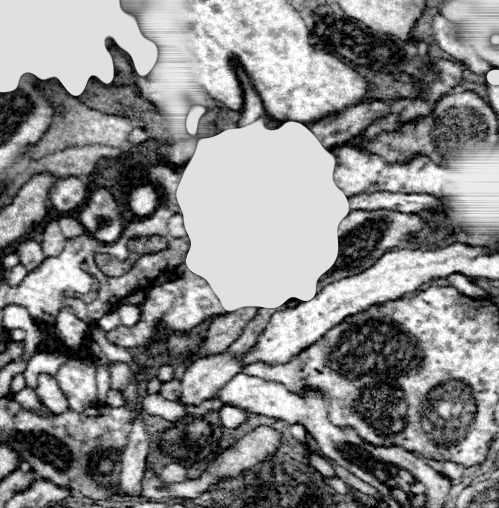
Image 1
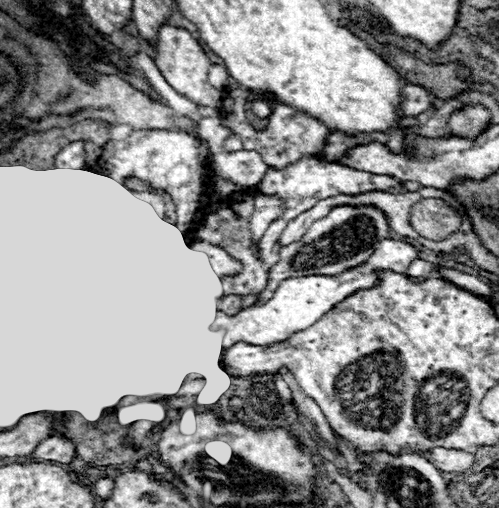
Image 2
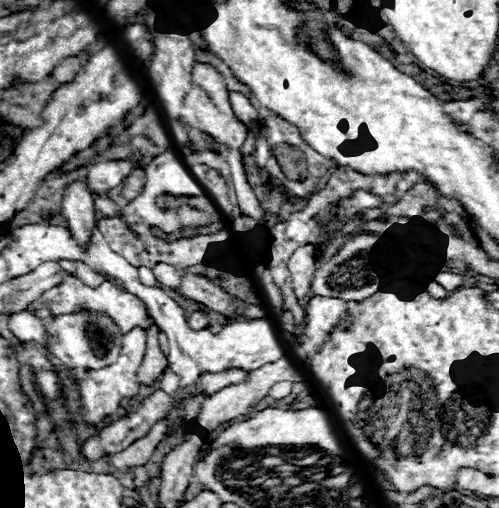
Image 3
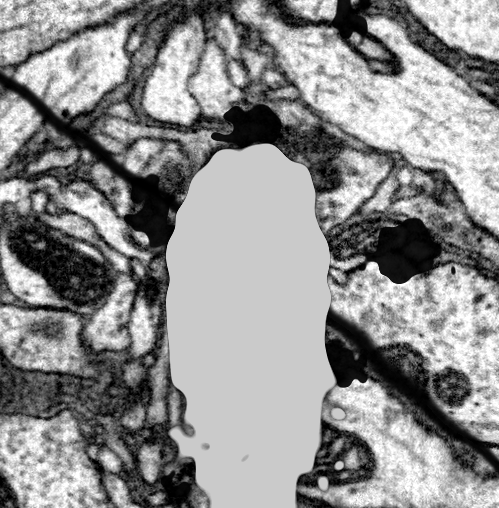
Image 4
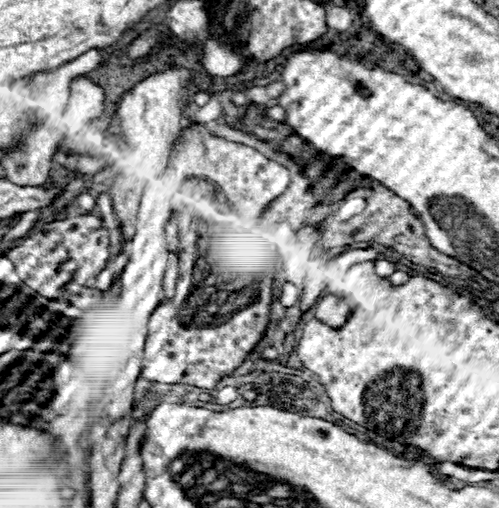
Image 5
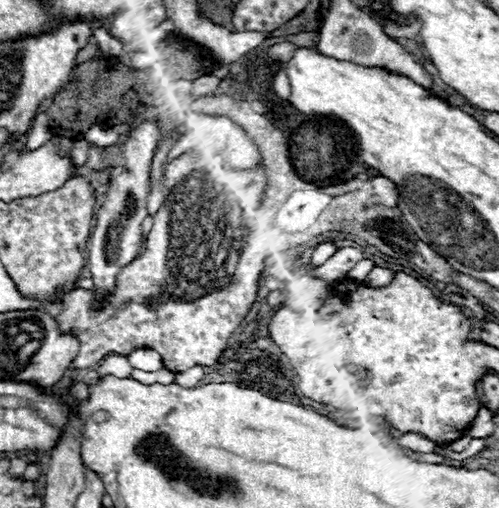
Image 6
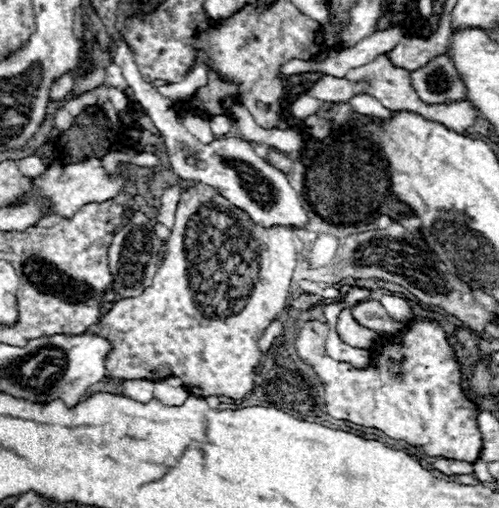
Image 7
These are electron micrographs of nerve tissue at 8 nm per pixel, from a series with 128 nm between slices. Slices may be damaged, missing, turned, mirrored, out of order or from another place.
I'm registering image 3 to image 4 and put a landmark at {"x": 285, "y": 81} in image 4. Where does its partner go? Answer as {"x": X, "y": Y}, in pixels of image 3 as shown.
{"x": 281, "y": 120}

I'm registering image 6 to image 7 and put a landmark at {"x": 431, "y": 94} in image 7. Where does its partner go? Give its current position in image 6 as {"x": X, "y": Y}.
{"x": 414, "y": 62}

